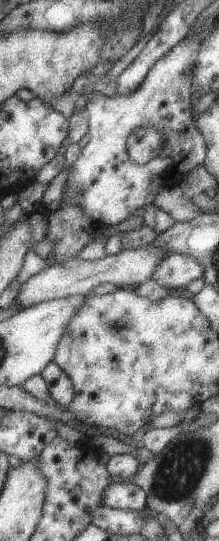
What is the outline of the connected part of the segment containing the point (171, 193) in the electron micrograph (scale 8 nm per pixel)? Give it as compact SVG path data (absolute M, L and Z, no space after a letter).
M178 185L158 189L153 204L168 213L175 222L190 221L202 214L192 201L184 197Z

